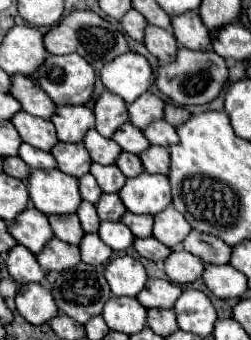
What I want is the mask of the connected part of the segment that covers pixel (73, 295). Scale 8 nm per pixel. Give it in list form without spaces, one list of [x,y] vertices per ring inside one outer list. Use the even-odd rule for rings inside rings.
[[[79,263],[57,275],[51,295],[59,307],[59,313],[85,323],[91,315],[103,311],[103,303],[111,297],[111,289],[103,273],[93,267]]]

